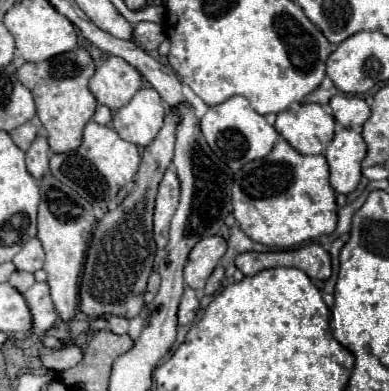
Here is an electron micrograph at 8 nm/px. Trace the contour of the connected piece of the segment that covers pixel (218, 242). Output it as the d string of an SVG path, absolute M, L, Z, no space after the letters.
M211 235L201 239L189 253L187 265L183 269L183 277L185 283L195 289L195 291L203 291L207 277L213 273L213 269L217 267L217 263L221 261L221 257L227 251L227 241L223 237Z

